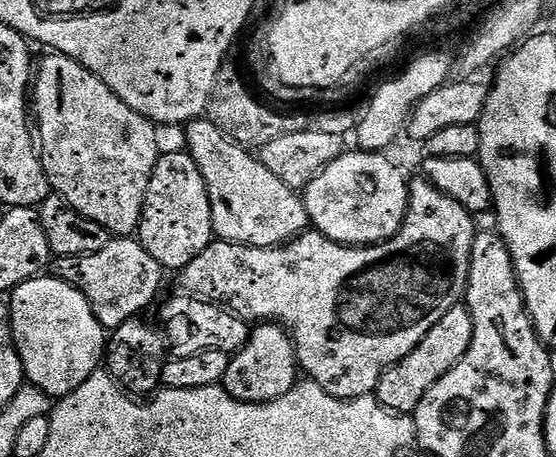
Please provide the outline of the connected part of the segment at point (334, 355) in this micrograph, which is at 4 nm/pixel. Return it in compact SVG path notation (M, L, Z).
M431 180L412 181L408 190L408 212L404 214L404 221L400 229L389 241L381 241L374 245L353 247L340 245L337 241L331 241L319 231L305 231L299 237L270 249L253 249L247 245L234 245L230 241L213 240L211 245L202 251L179 274L180 285L185 294L195 295L201 299L215 298L223 303L233 313L252 323L266 323L272 320L290 330L290 336L296 346L299 366L308 372L307 376L316 384L321 385L331 397L338 397L341 401L350 401L357 397L369 396L377 388L385 373L393 367L399 366L405 357L408 357L418 344L427 336L436 324L440 323L451 311L465 300L469 292L469 273L471 271L471 257L474 254L474 246L477 244L478 229L472 220L473 214L464 208L457 198L448 196L443 189L436 188Z

